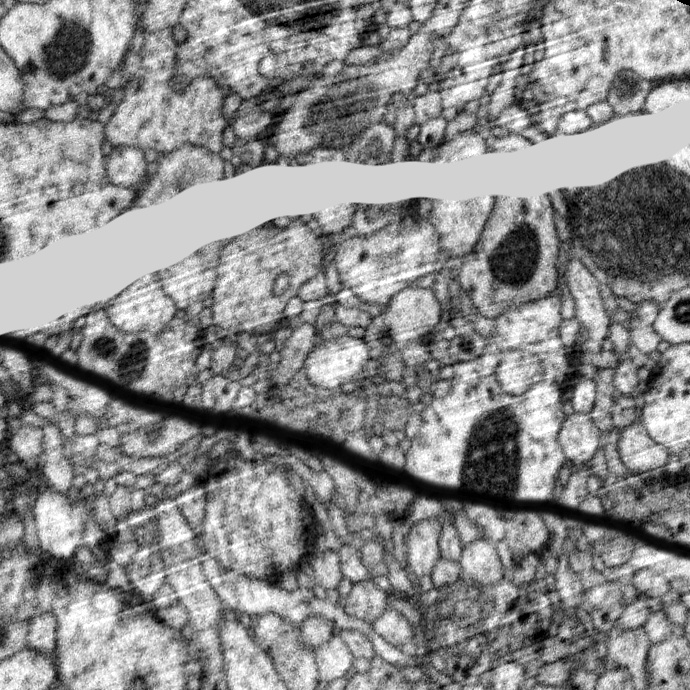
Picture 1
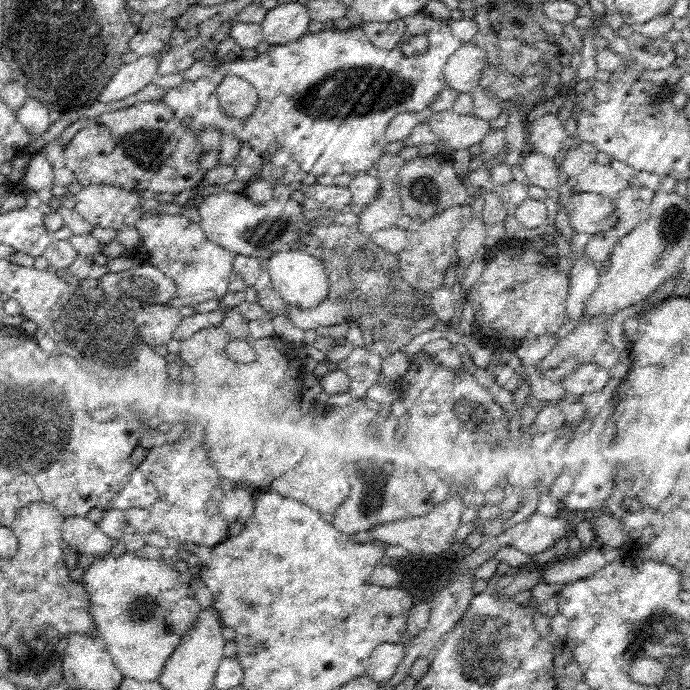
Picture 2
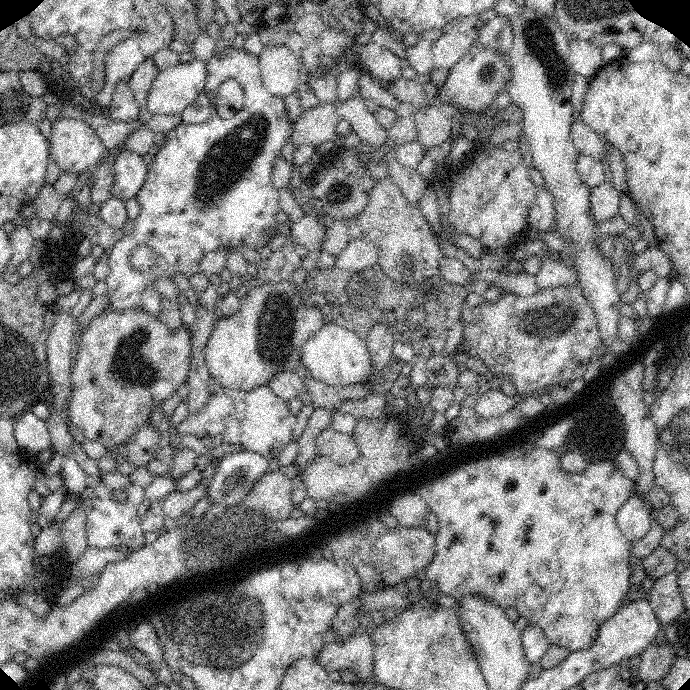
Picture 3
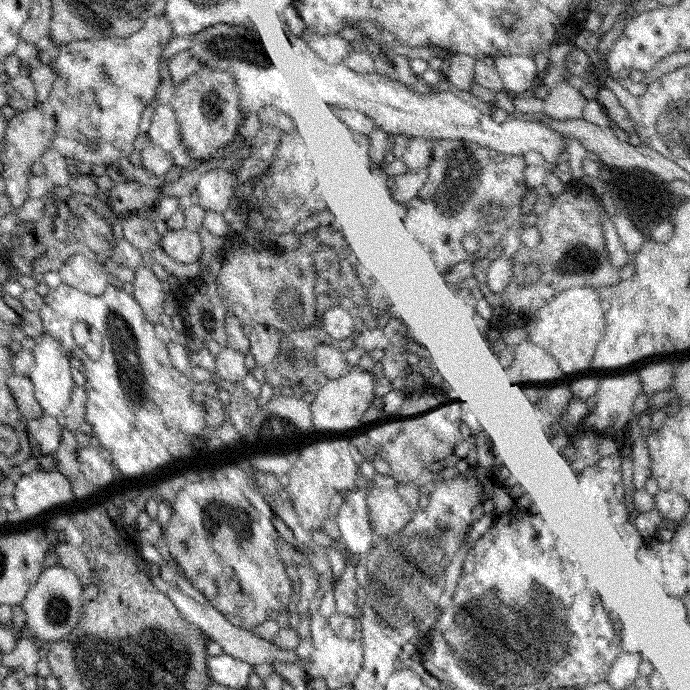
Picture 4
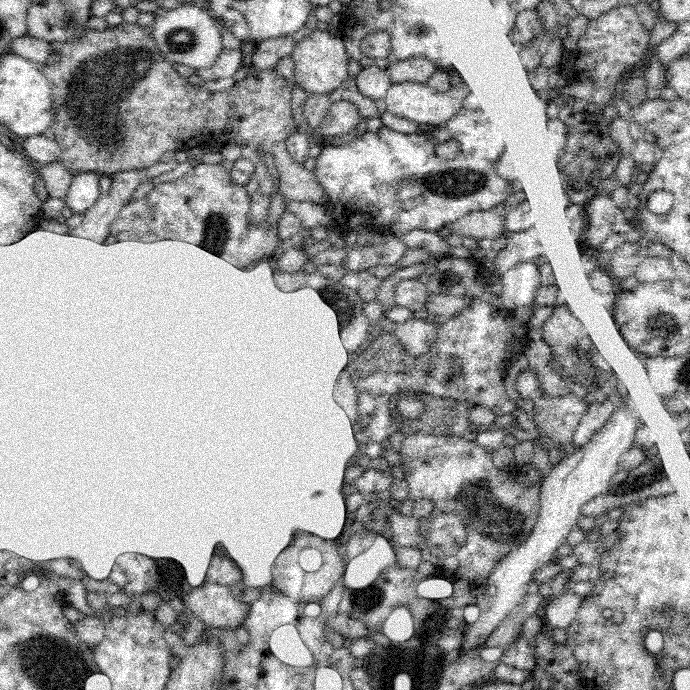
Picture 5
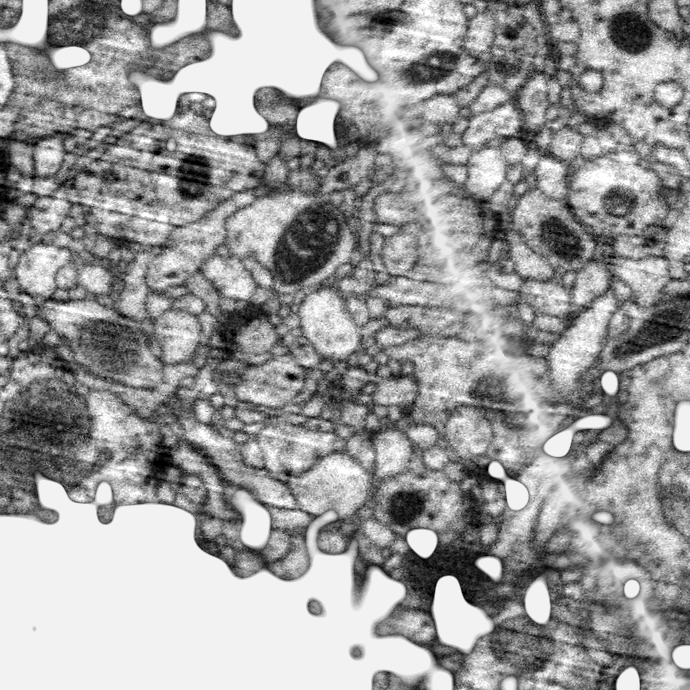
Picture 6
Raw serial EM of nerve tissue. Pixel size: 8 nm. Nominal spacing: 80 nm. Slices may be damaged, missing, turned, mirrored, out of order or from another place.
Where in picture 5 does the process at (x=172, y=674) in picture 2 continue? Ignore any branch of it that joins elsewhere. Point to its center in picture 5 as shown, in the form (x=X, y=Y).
(x=193, y=689)

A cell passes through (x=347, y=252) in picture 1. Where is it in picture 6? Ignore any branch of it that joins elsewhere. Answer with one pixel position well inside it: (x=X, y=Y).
(x=228, y=274)

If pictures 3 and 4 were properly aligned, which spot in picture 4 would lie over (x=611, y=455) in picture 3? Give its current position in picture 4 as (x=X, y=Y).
(x=668, y=200)

